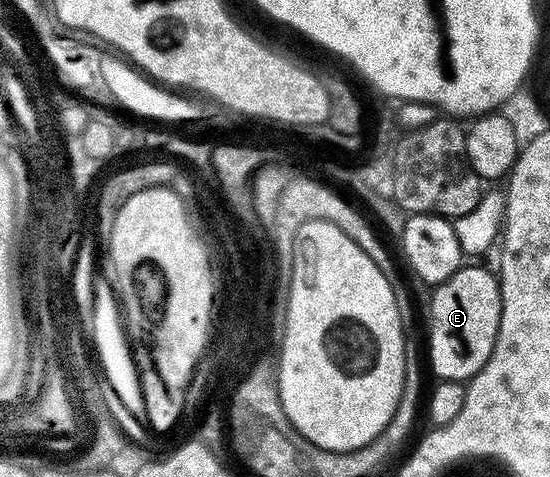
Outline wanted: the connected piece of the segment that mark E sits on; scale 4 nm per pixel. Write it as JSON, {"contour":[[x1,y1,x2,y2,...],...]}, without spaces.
{"contour":[[468,266,459,267,458,270,443,284,434,289,431,296,431,360,429,356,429,368,436,372,440,381,462,381,467,382,471,377,478,374,482,367,489,362,490,355,493,354,494,344,497,342,498,328,501,326,502,314,502,294,499,289,499,277,494,271,487,268,468,268]]}

